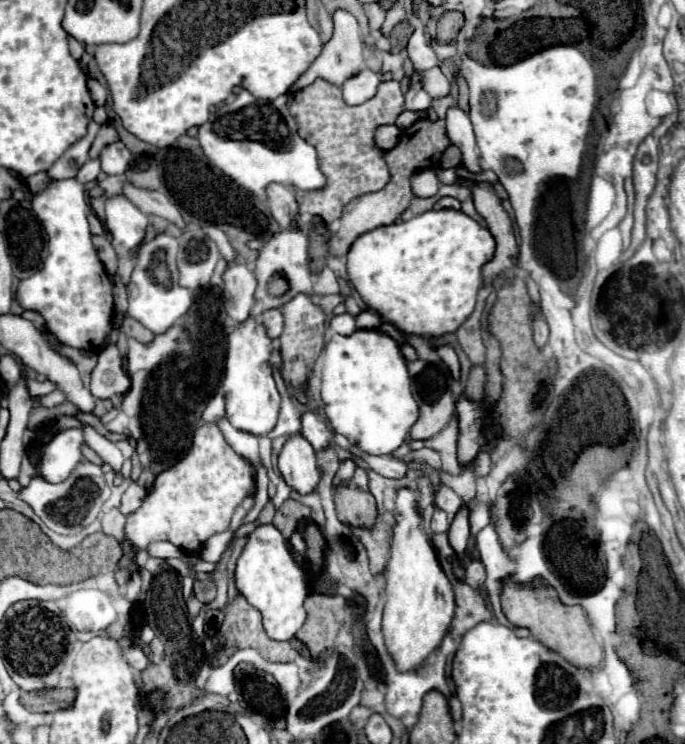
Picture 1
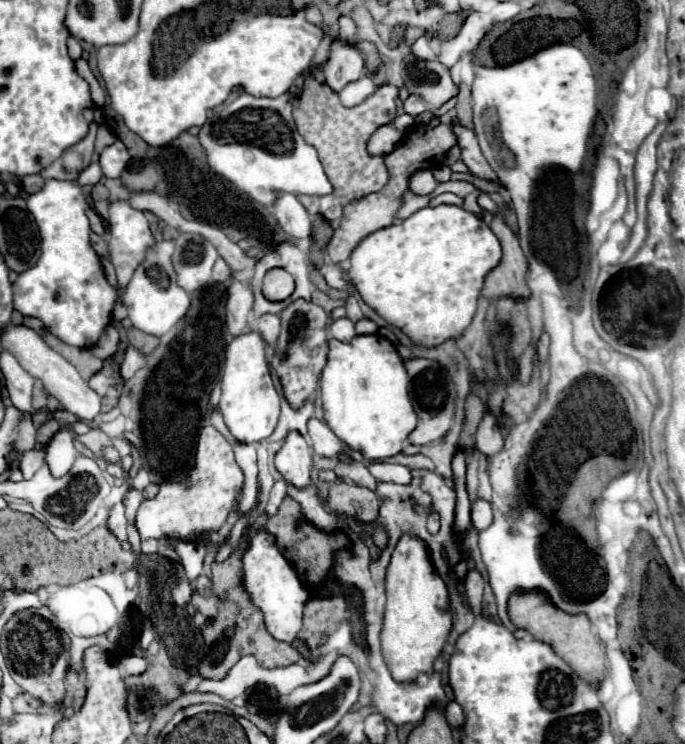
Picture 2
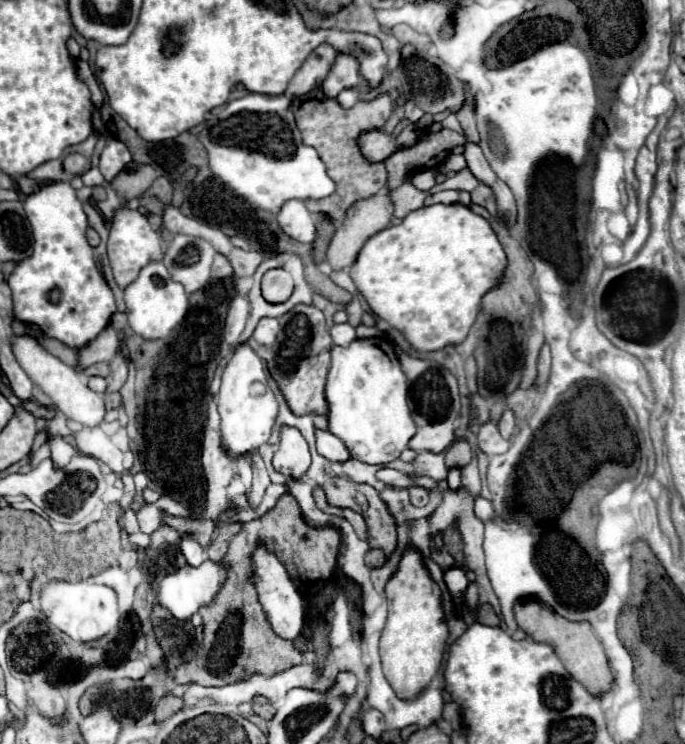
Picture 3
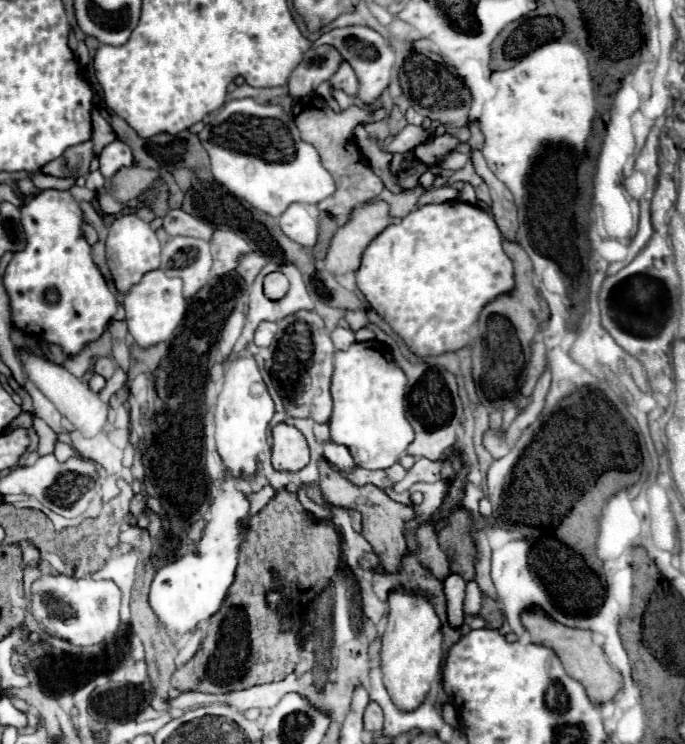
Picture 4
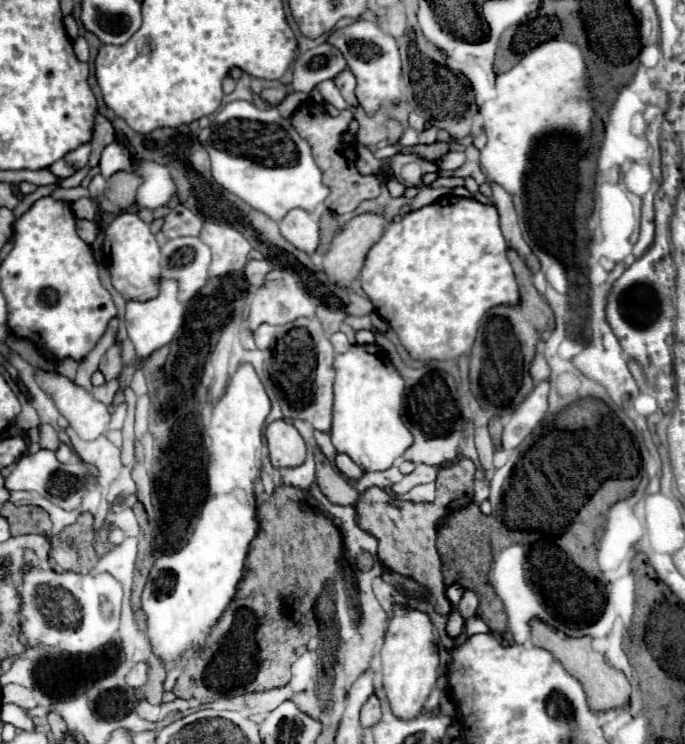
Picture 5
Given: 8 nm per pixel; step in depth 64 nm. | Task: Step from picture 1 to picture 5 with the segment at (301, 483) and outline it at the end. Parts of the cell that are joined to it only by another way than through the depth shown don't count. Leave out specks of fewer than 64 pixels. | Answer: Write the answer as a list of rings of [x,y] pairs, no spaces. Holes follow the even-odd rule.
[[[284,420],[268,424],[266,440],[274,468],[296,468],[306,462],[306,444],[292,424]]]

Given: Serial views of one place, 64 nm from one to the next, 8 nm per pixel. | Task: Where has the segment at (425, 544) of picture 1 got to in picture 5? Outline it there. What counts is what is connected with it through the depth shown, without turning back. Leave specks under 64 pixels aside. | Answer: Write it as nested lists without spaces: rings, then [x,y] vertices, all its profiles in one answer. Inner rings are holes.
[[[396,604],[392,608],[386,640],[382,646],[382,676],[384,690],[392,712],[400,718],[412,718],[422,712],[422,706],[440,676],[440,654],[434,624],[426,612]]]

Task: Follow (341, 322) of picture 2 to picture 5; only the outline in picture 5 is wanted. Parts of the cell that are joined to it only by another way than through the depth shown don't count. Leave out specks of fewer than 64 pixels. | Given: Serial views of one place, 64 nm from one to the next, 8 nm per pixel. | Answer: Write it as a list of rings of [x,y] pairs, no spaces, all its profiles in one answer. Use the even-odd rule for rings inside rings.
[[[336,332],[336,334],[332,334],[332,336],[330,336],[330,342],[332,342],[332,346],[336,348],[338,354],[340,354],[340,352],[346,352],[346,350],[350,348],[350,342],[348,342],[348,338],[346,338],[344,332]]]

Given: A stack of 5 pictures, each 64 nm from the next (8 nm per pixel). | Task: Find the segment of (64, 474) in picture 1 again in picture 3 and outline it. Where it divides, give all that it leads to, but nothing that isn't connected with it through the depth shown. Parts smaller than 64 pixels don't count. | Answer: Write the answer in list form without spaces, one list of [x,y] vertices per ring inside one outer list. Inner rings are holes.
[[[52,436],[50,438],[50,448],[52,448],[50,458],[52,458],[56,470],[62,470],[72,460],[72,456],[78,454],[78,450],[74,446],[70,446],[62,436]]]

